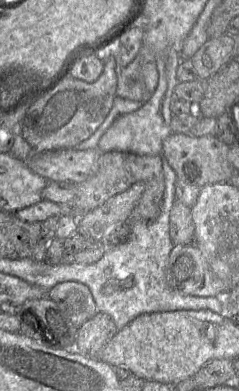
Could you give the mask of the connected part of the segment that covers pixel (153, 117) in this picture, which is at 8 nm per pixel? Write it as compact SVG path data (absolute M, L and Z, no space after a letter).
M170 49L164 74L159 76L155 91L148 101L136 111L117 118L107 129L98 143L100 153L119 151L141 156L160 156L164 139L172 132L170 121L172 113L170 105L174 99L174 88L179 83L176 77L177 68L180 63L180 55L175 49Z

